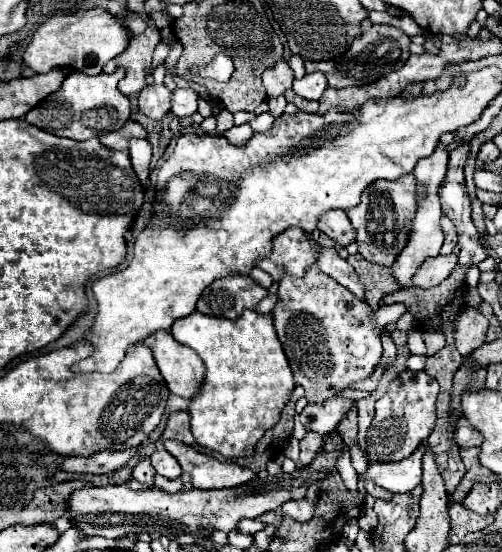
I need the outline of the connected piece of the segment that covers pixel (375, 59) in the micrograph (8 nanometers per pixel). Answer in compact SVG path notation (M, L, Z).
M369 20L361 22L363 36L353 42L349 52L345 52L339 60L327 60L327 62L305 62L307 72L323 72L329 80L331 88L345 88L345 86L361 86L371 84L377 78L383 78L395 70L401 68L401 64L409 58L409 36L393 26L383 24L371 24Z

